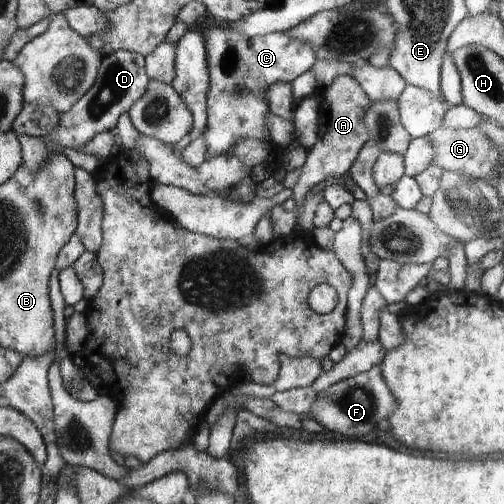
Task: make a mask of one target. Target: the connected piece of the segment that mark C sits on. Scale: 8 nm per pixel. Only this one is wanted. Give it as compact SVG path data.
M205 17L201 25L197 25L201 33L206 36L206 44L208 45L209 53L209 73L210 84L212 90L208 96L208 115L206 123L206 146L208 150L204 160L210 160L218 154L226 154L231 152L232 146L236 140L242 138L252 138L258 142L273 142L268 136L268 124L266 118L271 114L268 110L268 86L274 82L292 82L301 74L314 66L317 61L316 52L312 50L312 46L308 42L290 38L290 32L272 32L262 36L244 36L240 32L232 32L228 30L222 22L219 22L214 17Z

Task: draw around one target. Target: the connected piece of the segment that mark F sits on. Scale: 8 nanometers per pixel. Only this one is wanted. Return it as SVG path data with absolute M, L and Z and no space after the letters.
M373 366L370 370L338 381L320 392L309 412L312 412L316 422L322 424L324 428L348 438L352 436L356 438L373 432L382 419L388 420L396 410L396 406L398 406L396 398L385 380L382 368Z

